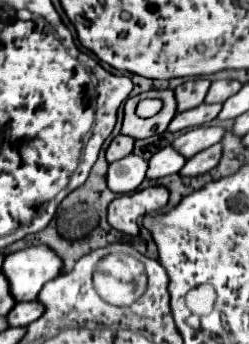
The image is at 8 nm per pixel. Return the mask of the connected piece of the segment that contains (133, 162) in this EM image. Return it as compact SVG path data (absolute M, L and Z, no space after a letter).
M127 156L125 160L113 162L107 174L107 186L115 194L129 194L145 180L147 162L139 156Z

